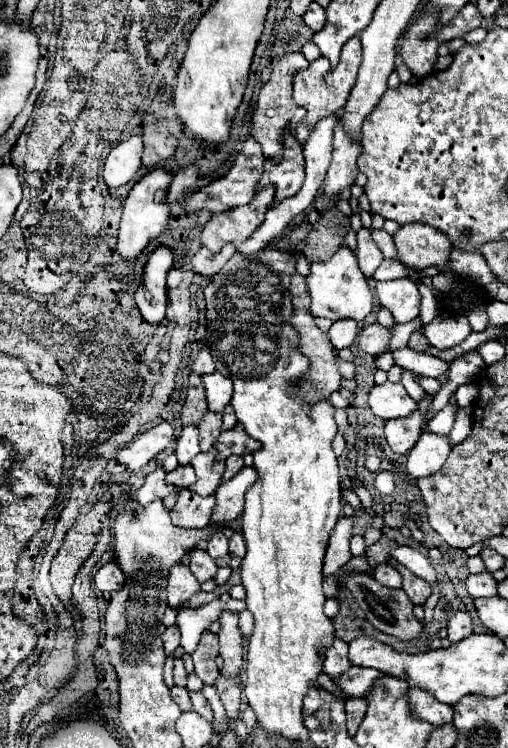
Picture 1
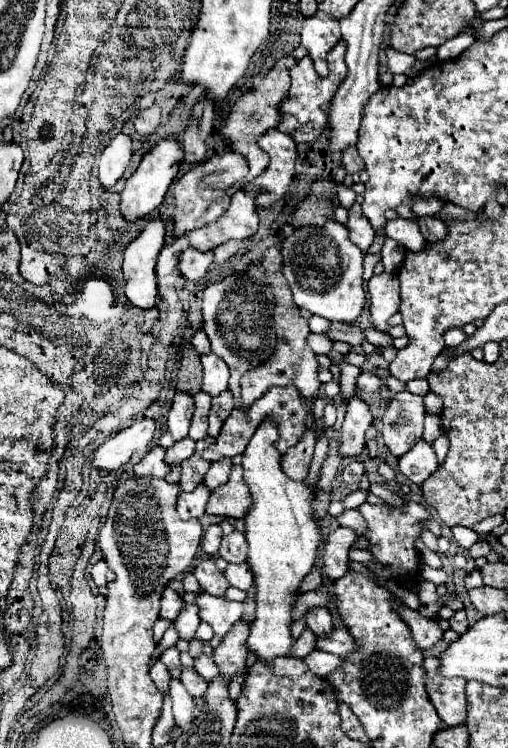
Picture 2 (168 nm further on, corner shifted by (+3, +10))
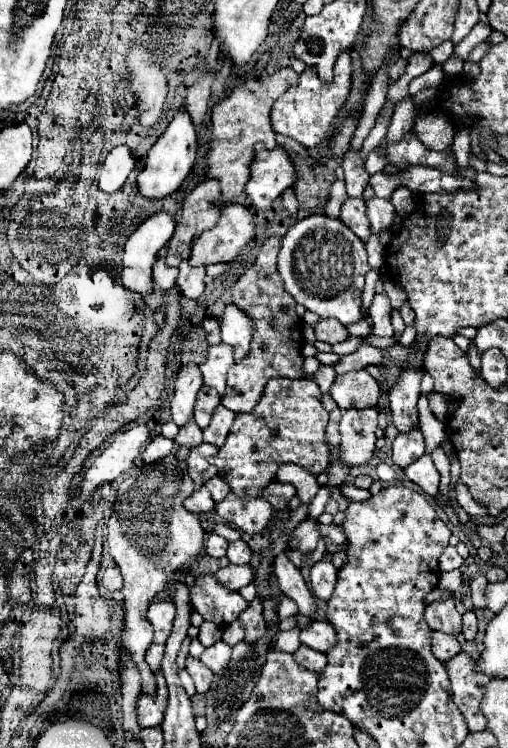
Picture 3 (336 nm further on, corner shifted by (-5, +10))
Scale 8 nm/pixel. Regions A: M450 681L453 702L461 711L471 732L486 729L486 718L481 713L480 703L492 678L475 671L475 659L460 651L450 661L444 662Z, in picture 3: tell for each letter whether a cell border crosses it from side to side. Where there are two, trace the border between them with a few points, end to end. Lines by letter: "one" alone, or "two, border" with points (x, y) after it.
A: one

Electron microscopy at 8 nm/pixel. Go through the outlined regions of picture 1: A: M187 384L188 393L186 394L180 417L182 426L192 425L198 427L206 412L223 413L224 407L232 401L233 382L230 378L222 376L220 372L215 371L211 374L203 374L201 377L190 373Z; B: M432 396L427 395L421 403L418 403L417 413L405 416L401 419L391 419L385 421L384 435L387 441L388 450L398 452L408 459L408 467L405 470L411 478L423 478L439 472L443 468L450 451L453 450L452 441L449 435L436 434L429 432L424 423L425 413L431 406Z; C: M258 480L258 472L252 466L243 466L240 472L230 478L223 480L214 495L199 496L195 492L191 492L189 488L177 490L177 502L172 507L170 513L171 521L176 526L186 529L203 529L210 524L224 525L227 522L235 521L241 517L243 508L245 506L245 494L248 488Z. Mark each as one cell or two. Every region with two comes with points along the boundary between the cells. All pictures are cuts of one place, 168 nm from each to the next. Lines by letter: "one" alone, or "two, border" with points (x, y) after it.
A: two, border (201, 377), (206, 406), (209, 410)
B: two, border (426, 428), (415, 442), (405, 456)
C: two, border (213, 495), (215, 503), (211, 511), (211, 523)

